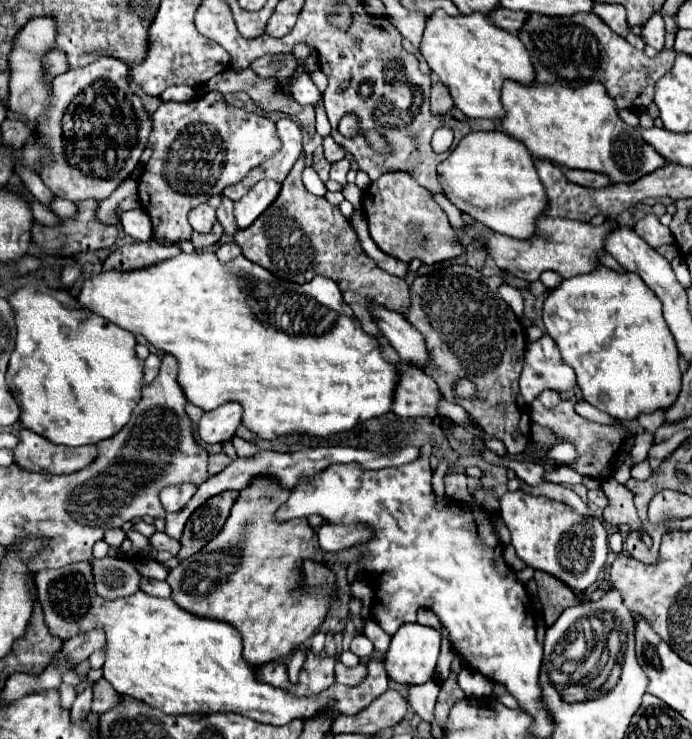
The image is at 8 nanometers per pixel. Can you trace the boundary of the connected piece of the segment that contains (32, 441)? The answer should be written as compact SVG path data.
M22 429L20 441L12 449L14 463L18 467L36 471L36 473L70 473L86 467L90 459L94 459L96 447L68 447L68 445L54 445L48 439L36 435L34 431Z

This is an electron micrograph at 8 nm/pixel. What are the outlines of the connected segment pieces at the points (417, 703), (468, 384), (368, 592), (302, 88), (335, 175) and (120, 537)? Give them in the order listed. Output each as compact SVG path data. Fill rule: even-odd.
M429 680L422 685L406 685L410 707L429 723L434 719L434 707L440 691L439 683Z
M458 379L454 383L454 393L458 397L462 397L462 399L472 399L476 395L476 391L478 391L476 385L472 381L468 381L468 379Z
M354 581L352 585L350 585L350 597L352 599L358 599L360 603L362 603L362 607L372 607L372 603L374 603L374 599L372 599L372 589L364 583L364 581Z
M300 75L300 77L294 81L292 97L294 97L296 101L300 101L302 107L306 107L306 105L318 107L318 105L322 103L322 93L316 89L316 85L310 81L308 75Z
M342 159L338 163L332 165L330 169L330 179L332 181L338 181L340 185L346 185L346 173L350 171L350 161L348 159Z
M110 529L110 531L106 531L106 535L104 535L104 541L110 545L110 547L120 547L122 545L122 541L124 541L124 531L122 529Z

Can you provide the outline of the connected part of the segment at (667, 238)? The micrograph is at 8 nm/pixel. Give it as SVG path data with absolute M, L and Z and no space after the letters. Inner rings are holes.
M648 213L644 219L636 221L634 229L636 229L636 233L638 233L642 239L646 239L648 245L652 245L652 247L660 247L660 245L664 245L664 243L674 243L672 231L670 231L668 227L664 227L664 225L658 221L658 217L652 215L652 213Z

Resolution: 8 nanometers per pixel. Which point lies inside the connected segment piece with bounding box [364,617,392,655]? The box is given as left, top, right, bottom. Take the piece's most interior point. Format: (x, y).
(381, 639)

